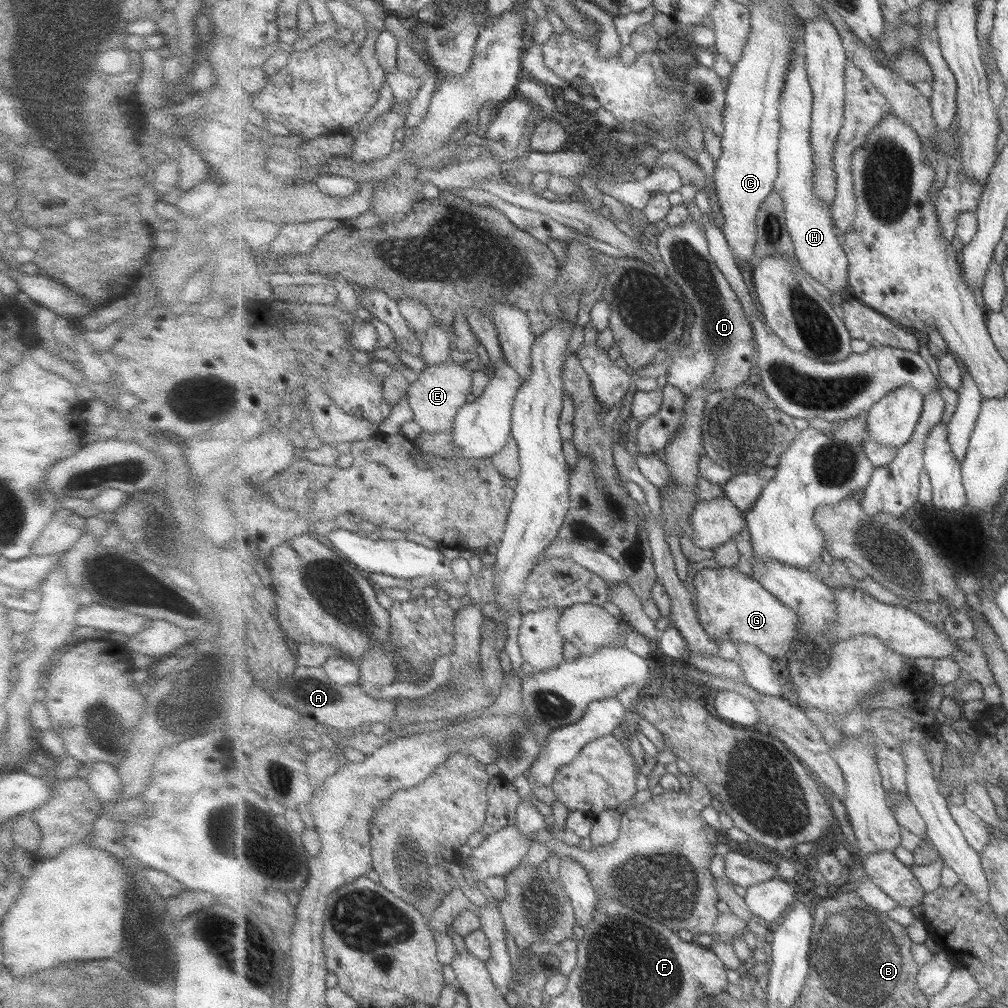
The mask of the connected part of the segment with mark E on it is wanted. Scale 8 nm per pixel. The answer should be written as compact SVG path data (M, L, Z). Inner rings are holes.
M445 362L439 366L428 366L418 374L418 379L408 388L408 402L413 410L413 421L427 432L444 432L454 430L457 413L471 399L473 372L461 363Z

